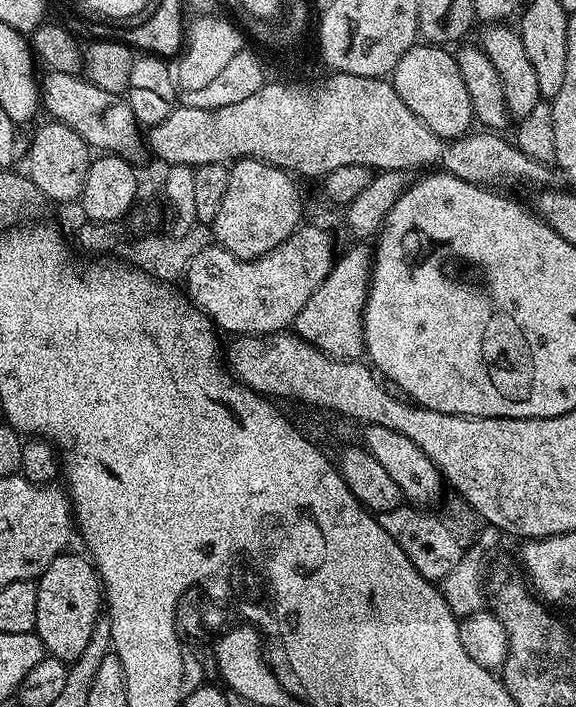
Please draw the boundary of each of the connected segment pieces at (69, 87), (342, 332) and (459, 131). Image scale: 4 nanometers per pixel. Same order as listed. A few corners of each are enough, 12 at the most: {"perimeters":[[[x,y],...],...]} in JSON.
{"perimeters":[[[49,71],[43,111],[104,154],[132,154],[142,128],[123,95]],[[374,252],[335,257],[298,310],[297,336],[334,360],[360,360]],[[413,44],[392,69],[398,98],[434,134],[473,127],[455,55]]]}

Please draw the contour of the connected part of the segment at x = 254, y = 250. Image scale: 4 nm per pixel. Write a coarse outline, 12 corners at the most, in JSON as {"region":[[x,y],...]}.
{"region":[[237,160],[215,243],[253,260],[300,227],[297,181]]}

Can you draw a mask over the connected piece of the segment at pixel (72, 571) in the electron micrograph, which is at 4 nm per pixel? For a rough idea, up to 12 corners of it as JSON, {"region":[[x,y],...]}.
{"region":[[54,558],[36,580],[35,634],[71,662],[102,615],[91,559]]}

